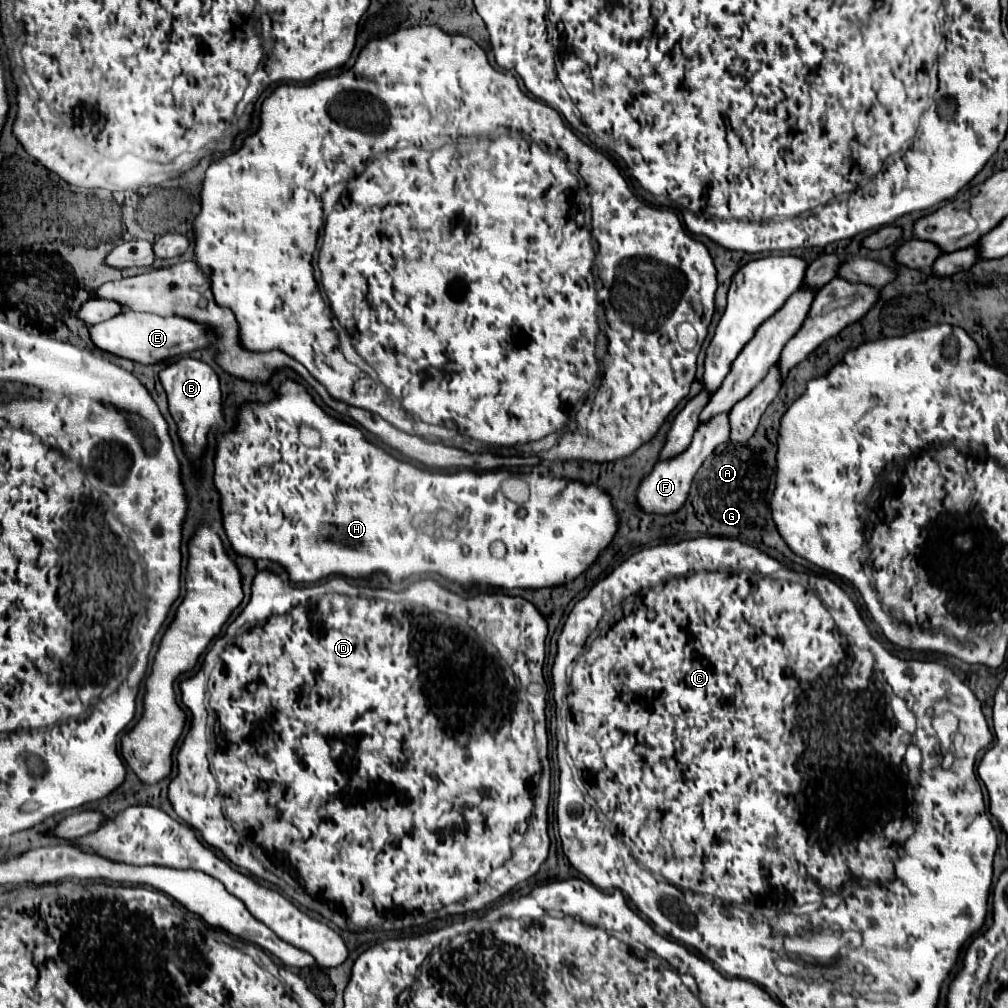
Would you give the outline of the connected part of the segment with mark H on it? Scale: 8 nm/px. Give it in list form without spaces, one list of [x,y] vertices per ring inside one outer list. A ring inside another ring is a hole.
[[[286,381],[278,387],[278,395],[276,395],[276,401],[270,401],[268,405],[262,405],[262,403],[252,403],[252,405],[244,405],[240,411],[238,411],[238,425],[232,433],[228,435],[222,435],[218,437],[218,451],[216,451],[216,459],[214,459],[214,485],[220,493],[220,507],[222,507],[222,515],[224,515],[224,529],[226,529],[226,535],[234,547],[236,553],[240,555],[246,555],[246,557],[252,557],[252,559],[270,559],[270,561],[276,561],[280,565],[284,565],[290,573],[290,579],[296,581],[296,583],[316,583],[320,581],[322,577],[330,577],[330,575],[348,575],[348,577],[370,577],[374,573],[386,573],[394,583],[400,583],[402,579],[410,577],[410,575],[424,575],[424,573],[440,573],[440,575],[446,575],[448,579],[456,581],[458,585],[470,589],[474,583],[486,583],[486,585],[492,585],[492,587],[502,587],[502,589],[542,589],[542,587],[556,587],[556,585],[562,585],[562,583],[568,583],[572,581],[574,577],[578,577],[582,571],[586,571],[590,567],[590,563],[594,563],[594,559],[598,557],[598,551],[606,549],[606,545],[610,545],[610,539],[614,537],[614,531],[618,527],[618,517],[614,515],[614,507],[610,503],[610,497],[608,495],[602,495],[602,491],[598,487],[588,487],[584,483],[578,483],[578,481],[566,481],[566,479],[544,479],[544,477],[538,477],[538,475],[532,475],[530,477],[530,497],[526,503],[522,503],[522,517],[520,517],[520,505],[508,501],[504,497],[504,491],[502,491],[502,481],[506,477],[506,471],[490,471],[490,473],[474,473],[474,471],[456,471],[456,473],[428,473],[428,471],[422,471],[418,467],[414,467],[412,463],[408,461],[400,461],[400,459],[394,459],[386,448],[378,445],[378,443],[370,443],[362,437],[362,433],[352,427],[352,425],[346,425],[346,423],[340,423],[332,417],[328,417],[316,403],[314,399],[306,393],[306,389],[294,381]],[[302,425],[310,425],[314,429],[318,429],[322,433],[322,445],[316,447],[316,449],[310,449],[306,447],[302,441],[296,441],[296,433],[294,431],[300,431]],[[501,489],[502,495],[502,523],[486,523],[484,529],[480,529],[478,521],[472,521],[474,515],[478,515],[478,505],[480,505],[480,499],[486,499],[486,495],[494,499],[496,491]],[[462,501],[462,507],[464,507],[464,515],[468,517],[468,521],[464,523],[464,515],[462,519],[456,517],[458,521],[454,521],[450,527],[444,527],[442,519],[438,517],[438,509],[444,509],[444,511],[450,511],[452,513],[452,507],[458,507]],[[468,533],[474,533],[478,535],[478,539],[468,539]],[[488,535],[510,535],[510,539],[498,539],[498,537],[488,537]],[[494,541],[502,541],[504,547],[506,547],[506,555],[504,557],[494,557],[492,551],[490,551],[490,545]]]

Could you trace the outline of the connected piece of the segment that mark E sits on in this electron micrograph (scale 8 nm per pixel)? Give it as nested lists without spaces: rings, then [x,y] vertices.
[[[122,311],[112,319],[90,327],[90,341],[94,347],[108,351],[116,357],[132,359],[144,365],[154,365],[196,349],[204,349],[212,343],[212,339],[214,339],[212,333],[202,331],[202,327],[198,327],[198,323],[190,323],[190,319],[158,317],[158,315],[146,315],[134,311]]]

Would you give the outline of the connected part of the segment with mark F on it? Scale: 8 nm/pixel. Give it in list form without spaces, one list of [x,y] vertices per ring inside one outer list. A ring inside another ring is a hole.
[[[718,415],[718,419],[712,419],[712,423],[700,423],[700,427],[694,433],[694,439],[690,443],[690,447],[686,451],[682,451],[680,455],[676,455],[674,459],[668,461],[660,461],[654,465],[654,469],[640,481],[638,491],[636,491],[636,505],[640,511],[644,513],[654,513],[654,515],[668,515],[668,513],[676,513],[692,487],[692,481],[698,473],[698,469],[702,467],[702,463],[712,455],[712,451],[720,445],[728,441],[728,415]]]

